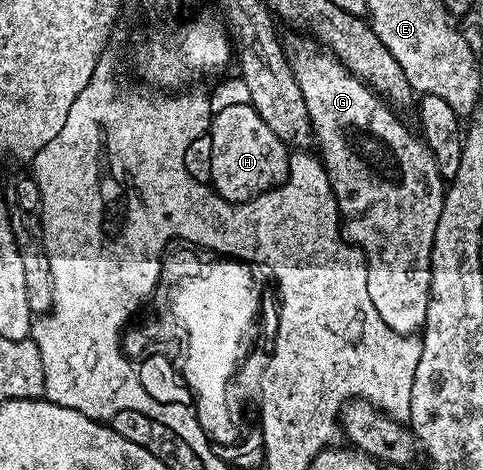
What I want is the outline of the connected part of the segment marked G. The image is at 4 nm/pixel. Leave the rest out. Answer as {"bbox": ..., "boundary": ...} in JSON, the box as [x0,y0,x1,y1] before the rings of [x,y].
{"bbox":[287,39,446,336],"boundary":[[[304,39],[293,40],[290,44],[288,41],[287,63],[293,69],[293,77],[299,84],[311,118],[315,148],[337,199],[343,235],[365,256],[367,294],[371,294],[379,318],[401,336],[420,333],[427,318],[431,286],[429,255],[435,242],[435,226],[439,226],[439,214],[443,210],[446,181],[442,180],[439,166],[435,166],[435,158],[425,141],[393,113],[396,111],[389,101],[358,76],[352,76],[332,52],[318,46],[312,39]]]}

